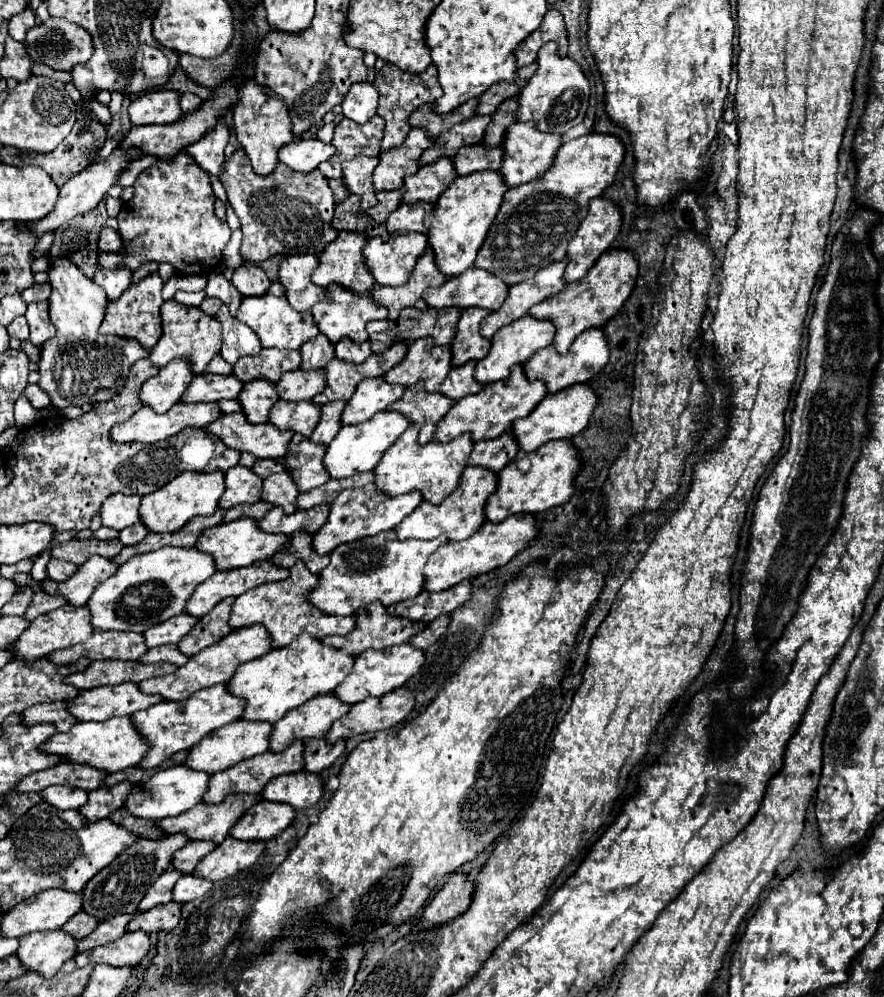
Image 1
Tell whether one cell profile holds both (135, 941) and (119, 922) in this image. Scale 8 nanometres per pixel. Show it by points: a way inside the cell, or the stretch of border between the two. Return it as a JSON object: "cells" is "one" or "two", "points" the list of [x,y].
{"cells":"two","points":[[77,953],[93,950],[98,946],[105,946],[110,944],[110,942],[115,942],[120,936],[126,934],[127,931]]}

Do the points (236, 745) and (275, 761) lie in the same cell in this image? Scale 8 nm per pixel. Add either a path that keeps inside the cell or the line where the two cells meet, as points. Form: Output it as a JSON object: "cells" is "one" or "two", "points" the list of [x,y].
{"cells":"two","points":[[211,775],[227,770],[234,766],[234,764],[246,760],[246,758],[253,758],[258,754],[263,754],[269,749]]}

